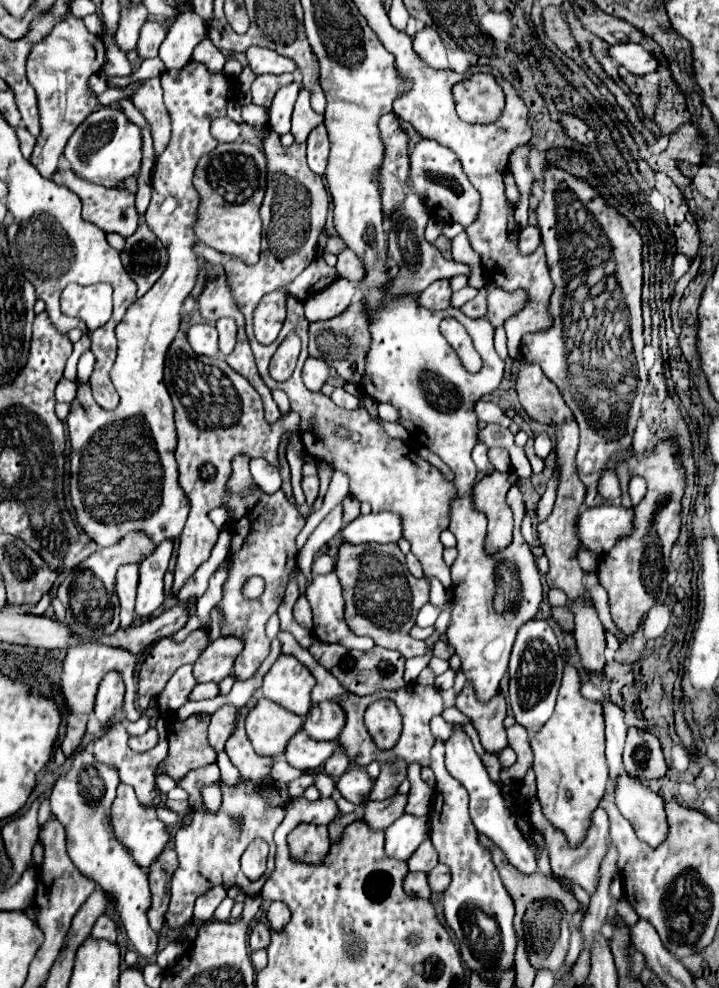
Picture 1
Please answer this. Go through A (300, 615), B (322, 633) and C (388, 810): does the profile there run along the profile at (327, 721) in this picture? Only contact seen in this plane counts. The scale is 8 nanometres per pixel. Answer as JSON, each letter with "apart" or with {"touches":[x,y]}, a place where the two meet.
{"A":"apart","B":"apart","C":"apart"}

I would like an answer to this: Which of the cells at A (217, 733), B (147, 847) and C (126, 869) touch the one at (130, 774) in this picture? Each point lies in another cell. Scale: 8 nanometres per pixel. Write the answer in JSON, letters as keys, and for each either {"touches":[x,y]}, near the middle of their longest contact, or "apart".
{"A":"apart","B":{"touches":[136,794]},"C":{"touches":[105,764]}}

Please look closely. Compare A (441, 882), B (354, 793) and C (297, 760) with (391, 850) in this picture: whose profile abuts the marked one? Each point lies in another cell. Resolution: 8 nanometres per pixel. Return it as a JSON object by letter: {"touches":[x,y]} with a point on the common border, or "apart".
{"A":"apart","B":"apart","C":"apart"}

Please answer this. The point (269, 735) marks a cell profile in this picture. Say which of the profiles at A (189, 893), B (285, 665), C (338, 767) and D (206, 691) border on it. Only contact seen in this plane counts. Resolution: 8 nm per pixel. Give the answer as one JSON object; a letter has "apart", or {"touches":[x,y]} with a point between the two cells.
{"A":{"touches":[248,736]},"B":{"touches":[281,706]},"C":"apart","D":"apart"}

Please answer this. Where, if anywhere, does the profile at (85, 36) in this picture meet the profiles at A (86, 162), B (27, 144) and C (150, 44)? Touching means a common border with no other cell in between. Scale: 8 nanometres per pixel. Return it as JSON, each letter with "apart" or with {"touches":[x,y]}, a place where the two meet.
{"A":{"touches":[76,127]},"B":{"touches":[33,148]},"C":"apart"}

